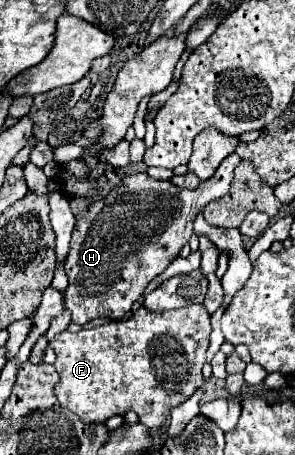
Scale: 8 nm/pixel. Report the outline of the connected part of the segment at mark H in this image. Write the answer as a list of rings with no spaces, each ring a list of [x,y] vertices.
[[[237,154],[227,156],[217,172],[193,190],[177,188],[171,180],[157,180],[149,174],[131,174],[107,196],[93,202],[87,214],[77,218],[79,222],[75,224],[65,262],[65,274],[69,278],[65,308],[71,312],[73,322],[83,326],[93,318],[119,320],[129,314],[145,286],[161,274],[189,242],[195,216],[203,212],[209,202],[229,192],[239,160]]]

